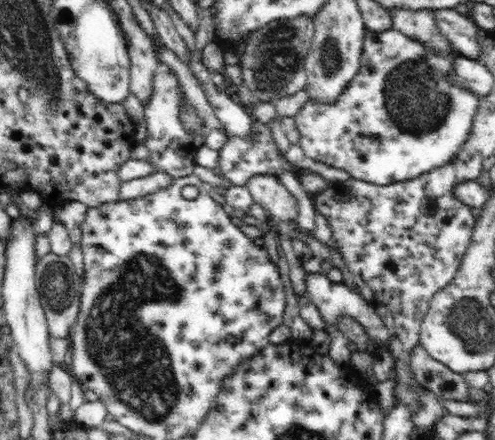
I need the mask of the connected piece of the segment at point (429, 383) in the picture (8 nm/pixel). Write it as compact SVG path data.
M420 344L412 348L410 367L424 390L432 391L441 398L448 398L449 401L469 400L472 389L464 375L432 358Z

